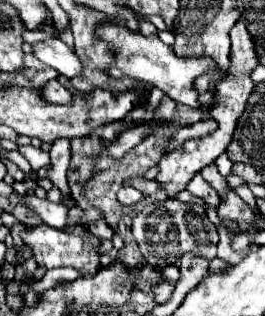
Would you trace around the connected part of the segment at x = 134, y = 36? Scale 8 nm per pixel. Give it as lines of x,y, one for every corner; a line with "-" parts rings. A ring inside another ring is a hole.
105,20
97,26
97,38
111,44
115,52
115,62
107,68
109,76
119,78
119,76
129,76
139,80
145,88
159,88
163,90
169,98
173,98
177,104
185,104
189,108
201,108
199,104
199,94
195,92
195,80
203,76
205,72
217,68
211,58
179,58
175,56
173,48
163,44
157,36
143,36
141,32
123,28
111,20

